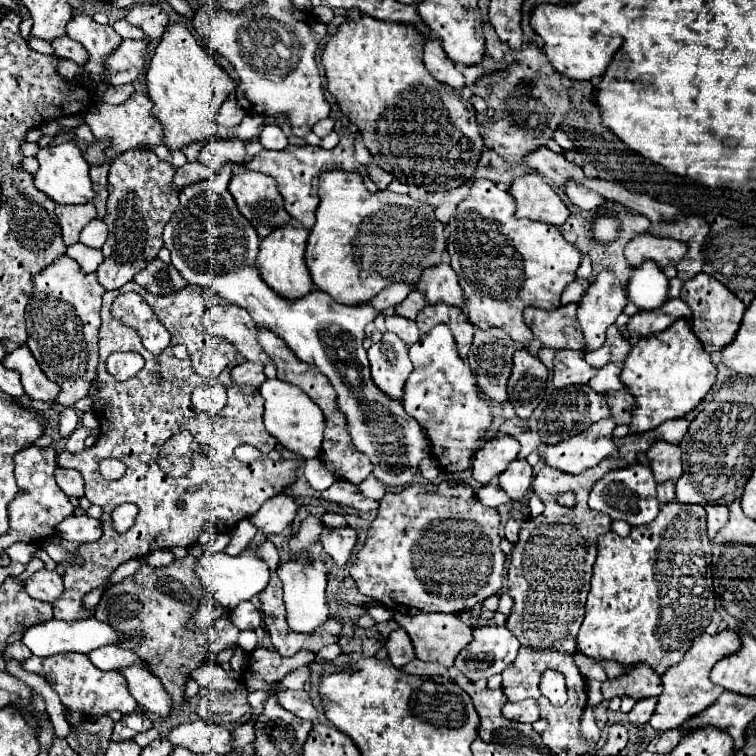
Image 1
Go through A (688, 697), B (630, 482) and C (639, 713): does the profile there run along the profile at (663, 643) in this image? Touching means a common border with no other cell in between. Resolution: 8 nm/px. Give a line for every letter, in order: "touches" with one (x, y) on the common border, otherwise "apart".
A: touches (684, 653)
B: touches (650, 521)
C: apart

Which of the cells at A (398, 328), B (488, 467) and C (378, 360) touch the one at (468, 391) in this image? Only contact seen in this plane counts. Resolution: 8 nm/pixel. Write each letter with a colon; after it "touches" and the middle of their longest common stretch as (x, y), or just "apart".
A: touches (416, 341)
B: touches (473, 456)
C: touches (409, 374)

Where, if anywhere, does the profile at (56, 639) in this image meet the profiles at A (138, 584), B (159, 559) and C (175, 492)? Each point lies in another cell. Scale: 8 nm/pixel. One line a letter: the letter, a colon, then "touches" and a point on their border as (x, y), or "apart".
A: touches (121, 630)
B: apart
C: touches (72, 619)

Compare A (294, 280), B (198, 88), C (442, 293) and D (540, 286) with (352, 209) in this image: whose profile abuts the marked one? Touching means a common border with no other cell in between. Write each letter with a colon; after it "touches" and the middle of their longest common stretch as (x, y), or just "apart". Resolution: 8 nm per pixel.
A: touches (305, 262)
B: apart
C: touches (426, 269)
D: touches (445, 237)

